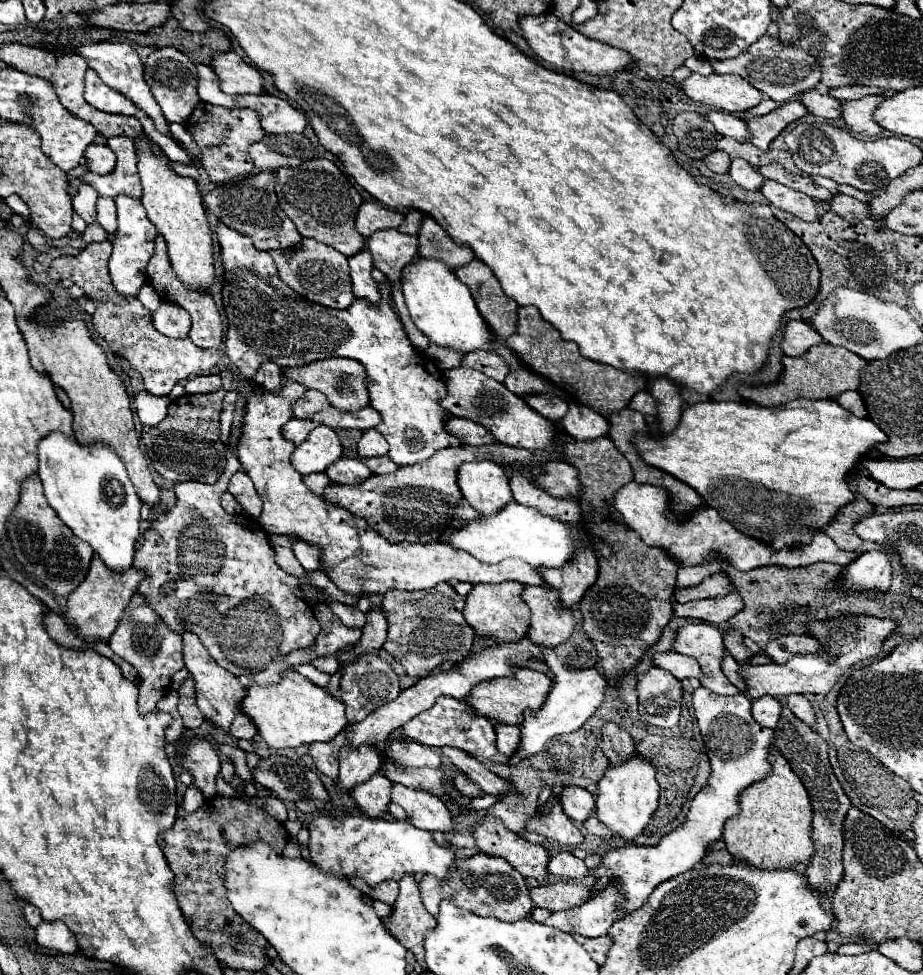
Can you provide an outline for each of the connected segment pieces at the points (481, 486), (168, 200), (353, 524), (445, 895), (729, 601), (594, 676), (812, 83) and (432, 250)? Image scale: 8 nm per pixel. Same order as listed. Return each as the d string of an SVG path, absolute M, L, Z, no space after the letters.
M492 460L462 464L458 468L458 486L480 516L494 516L494 512L500 512L514 500L506 470Z
M144 140L136 142L138 154L138 172L142 180L142 204L148 212L150 222L158 228L158 234L166 238L168 258L178 280L190 290L206 290L210 292L214 284L214 240L212 230L208 226L206 210L202 206L198 184L192 178L178 176L170 166L166 156L156 156L150 152Z
M282 378L282 392L280 394L272 394L272 392L264 392L264 390L256 390L252 394L252 398L246 404L246 418L244 418L244 426L242 426L242 438L238 442L238 460L244 468L244 472L252 478L258 496L264 502L262 514L258 516L258 522L264 526L264 530L268 534L278 534L278 532L290 532L298 538L302 538L308 544L314 544L316 548L322 548L322 572L346 594L352 594L356 598L364 596L364 594L384 594L390 588L400 590L427 590L434 588L440 582L470 582L470 584L478 584L478 582L490 582L490 584L498 584L498 582L520 582L520 584L534 584L534 586L542 586L542 576L538 572L534 572L526 562L522 560L504 560L498 564L482 564L480 560L476 560L474 556L470 556L468 552L456 552L454 548L450 548L450 544L442 544L442 542L432 542L432 544L412 544L412 542L398 542L392 544L388 542L384 536L380 536L378 532L372 532L372 528L366 524L366 520L354 516L352 512L348 512L346 508L334 506L326 500L322 500L320 496L316 496L314 492L310 492L304 482L302 482L302 474L296 472L296 468L290 462L290 456L294 452L294 444L284 440L280 434L280 428L292 418L292 404L294 400L298 400L302 394L306 392L306 388L298 382L290 382L286 378Z
M478 852L470 858L456 860L454 866L456 868L452 876L444 884L440 884L434 876L424 876L420 882L422 902L434 918L438 918L438 904L442 900L450 900L454 906L460 906L478 916L494 916L504 922L530 918L530 912L534 910L534 902L530 900L530 892L526 890L526 880L506 860Z
M732 590L728 596L718 598L718 600L694 600L694 602L686 602L686 604L678 604L678 602L672 604L674 616L702 620L702 622L710 622L710 624L726 622L740 608L742 608L742 600L736 594L736 590Z
M542 648L542 652L546 654L546 664L548 668L554 672L556 676L556 682L544 702L544 706L540 708L540 712L526 712L524 714L524 722L520 726L520 748L518 752L510 758L510 764L518 764L522 758L530 756L530 754L536 754L544 748L544 744L558 736L558 734L566 734L566 732L574 732L578 730L592 714L594 710L602 704L602 698L606 696L606 678L596 670L596 668L588 668L588 670L566 670L560 662L558 662L558 656L548 650L548 648Z
M808 12L798 14L796 24L802 32L802 38L798 42L784 44L780 40L780 36L762 36L738 58L710 60L714 72L718 72L718 74L738 74L738 76L746 78L752 86L756 86L760 92L764 92L766 96L770 96L772 100L778 100L778 102L788 102L790 98L794 98L794 96L798 96L806 90L816 88L820 84L820 78L822 78L822 68L818 64L818 58L814 54L810 54L810 50L818 42L822 42L822 34L814 28L812 16Z
M424 216L422 228L418 232L418 256L420 258L436 258L444 262L448 268L456 270L460 266L470 264L474 260L474 254L466 246L458 246L452 242L452 238L444 232L444 228L430 216Z

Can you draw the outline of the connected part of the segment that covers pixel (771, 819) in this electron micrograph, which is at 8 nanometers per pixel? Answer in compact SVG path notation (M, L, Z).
M776 750L770 754L770 762L774 766L772 774L752 786L748 786L740 796L740 812L738 816L730 818L724 824L724 844L726 850L734 858L742 858L748 866L754 868L766 868L766 870L796 870L798 864L804 864L804 868L814 858L814 844L812 844L812 804L810 796L802 784L802 780L792 772L790 764L784 756L780 756Z

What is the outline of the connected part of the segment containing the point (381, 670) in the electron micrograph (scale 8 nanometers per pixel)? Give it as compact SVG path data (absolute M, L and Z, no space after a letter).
M364 654L356 658L352 664L348 664L342 670L342 674L344 676L340 682L340 690L342 690L342 702L346 704L346 716L350 724L364 720L372 710L380 708L382 704L394 700L400 694L398 676L394 674L392 666L384 662L378 654Z

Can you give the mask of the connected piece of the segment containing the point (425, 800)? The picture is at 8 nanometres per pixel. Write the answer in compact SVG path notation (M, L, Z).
M394 784L392 802L402 806L408 814L408 822L420 830L454 832L452 812L446 808L442 800L438 800L436 796L430 796L428 792Z

